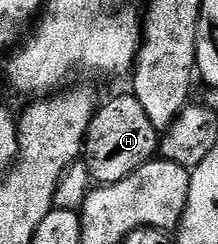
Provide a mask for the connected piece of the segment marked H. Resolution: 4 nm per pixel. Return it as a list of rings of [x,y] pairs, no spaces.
[[[135,95],[127,96],[116,97],[105,105],[103,102],[88,128],[84,142],[86,164],[91,180],[100,185],[113,185],[126,179],[126,175],[138,171],[138,167],[153,160],[158,153],[158,130],[150,121],[150,115],[146,115],[146,107],[138,103]]]

